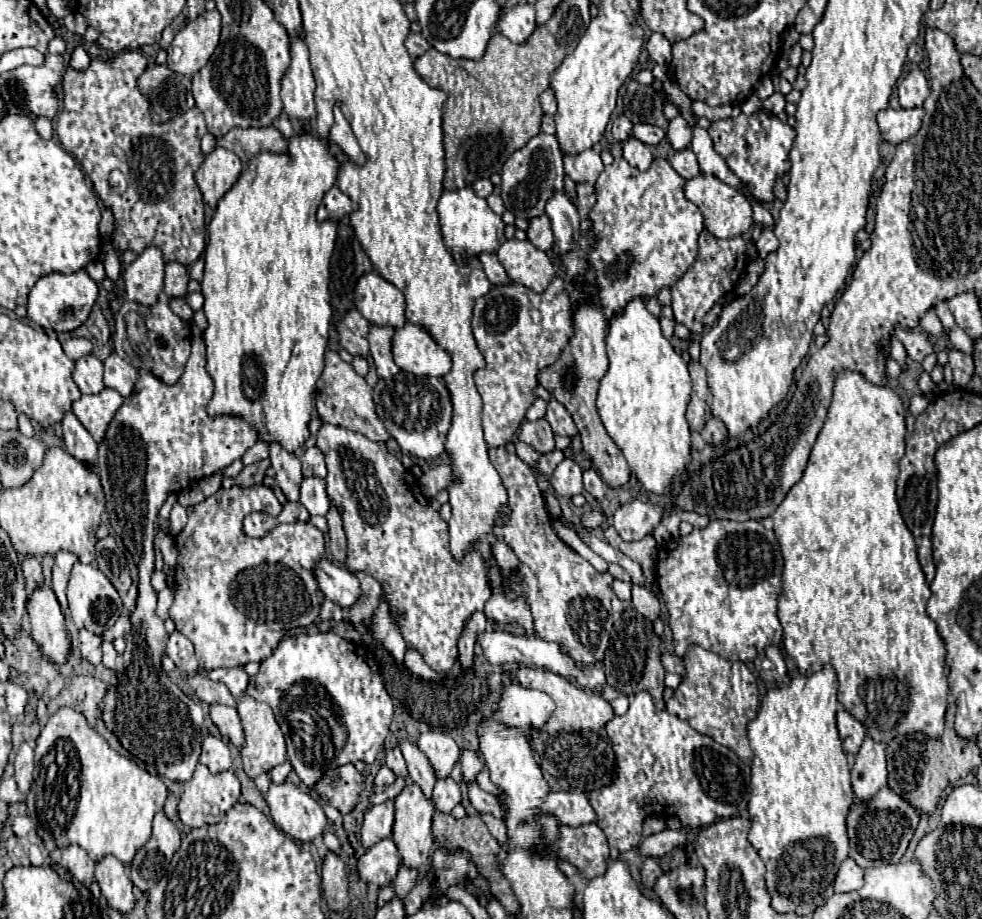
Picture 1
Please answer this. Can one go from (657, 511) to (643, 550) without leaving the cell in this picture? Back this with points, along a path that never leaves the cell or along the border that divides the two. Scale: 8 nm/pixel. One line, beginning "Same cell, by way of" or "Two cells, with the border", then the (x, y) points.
Two cells, with the border (612, 526), (617, 531), (618, 537), (621, 537), (621, 540), (623, 542), (639, 541), (642, 540), (645, 536), (652, 534)

